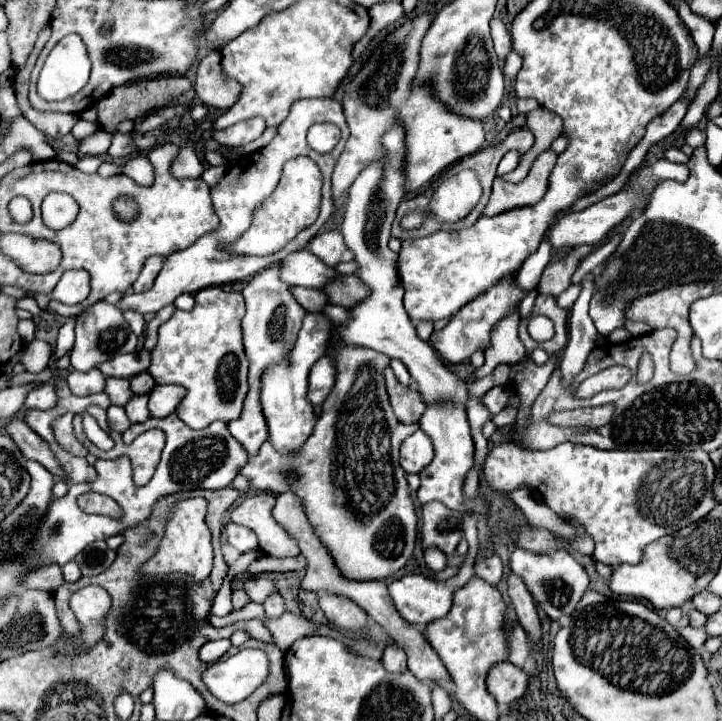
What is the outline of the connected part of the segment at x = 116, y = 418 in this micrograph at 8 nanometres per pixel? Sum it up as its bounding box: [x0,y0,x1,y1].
[107,405,131,433]

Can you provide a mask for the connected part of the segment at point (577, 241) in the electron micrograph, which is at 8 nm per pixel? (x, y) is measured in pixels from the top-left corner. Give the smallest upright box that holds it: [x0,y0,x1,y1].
[549,161,690,253]

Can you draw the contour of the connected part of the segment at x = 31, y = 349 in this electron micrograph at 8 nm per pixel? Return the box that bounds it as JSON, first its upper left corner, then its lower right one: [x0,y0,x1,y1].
[21,339,53,373]

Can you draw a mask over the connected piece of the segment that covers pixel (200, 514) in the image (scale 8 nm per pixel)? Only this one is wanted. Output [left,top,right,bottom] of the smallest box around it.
[143,497,213,581]

